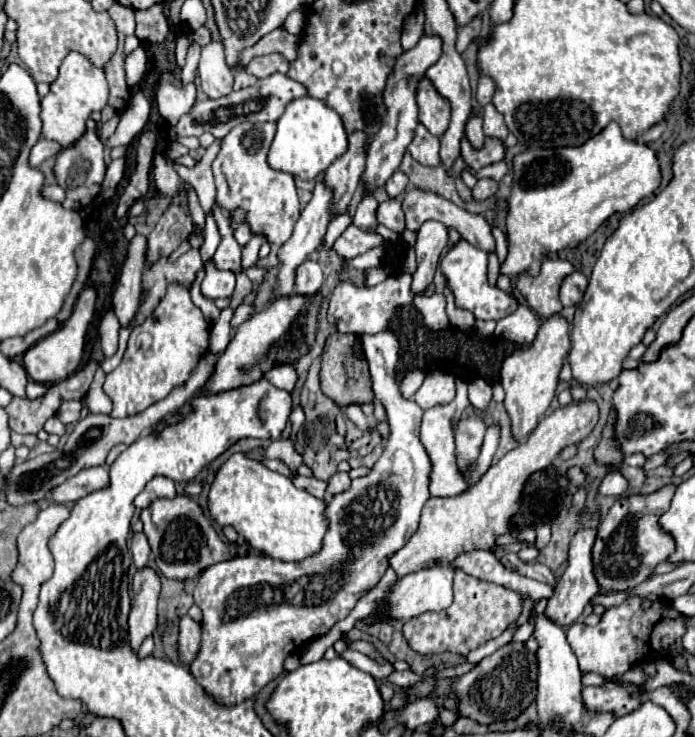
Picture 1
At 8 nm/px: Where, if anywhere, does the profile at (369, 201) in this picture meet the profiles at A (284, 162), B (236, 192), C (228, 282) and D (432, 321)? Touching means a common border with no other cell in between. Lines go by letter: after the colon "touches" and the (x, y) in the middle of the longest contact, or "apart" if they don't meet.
A: apart
B: apart
C: apart
D: apart

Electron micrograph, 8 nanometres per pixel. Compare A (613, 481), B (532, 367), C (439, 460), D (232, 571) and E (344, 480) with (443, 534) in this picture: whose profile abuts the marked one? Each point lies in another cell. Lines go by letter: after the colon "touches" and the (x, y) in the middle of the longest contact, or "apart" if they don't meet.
A: apart
B: touches (532, 431)
C: touches (448, 496)
D: touches (412, 535)
E: apart

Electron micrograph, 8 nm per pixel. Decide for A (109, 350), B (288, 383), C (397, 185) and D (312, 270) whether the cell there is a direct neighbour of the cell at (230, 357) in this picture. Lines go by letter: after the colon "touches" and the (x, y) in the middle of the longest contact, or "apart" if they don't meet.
A: apart
B: touches (278, 363)
C: apart
D: touches (306, 295)

